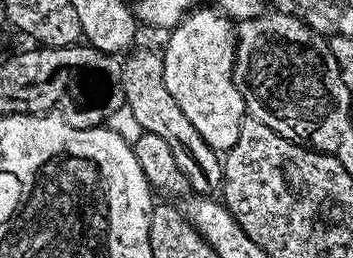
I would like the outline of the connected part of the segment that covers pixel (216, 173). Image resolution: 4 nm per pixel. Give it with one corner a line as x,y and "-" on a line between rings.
134,49
125,59
126,62
119,66
119,81
121,83
121,96
124,105
129,106
135,121
141,125
140,129
147,134
154,134
167,140
183,176
187,176
189,189
197,196
213,196
222,189
225,172
222,159
218,151
212,150
199,136
195,124
187,120
183,108
175,104
171,92
167,92
167,83
163,80
163,60
158,51

